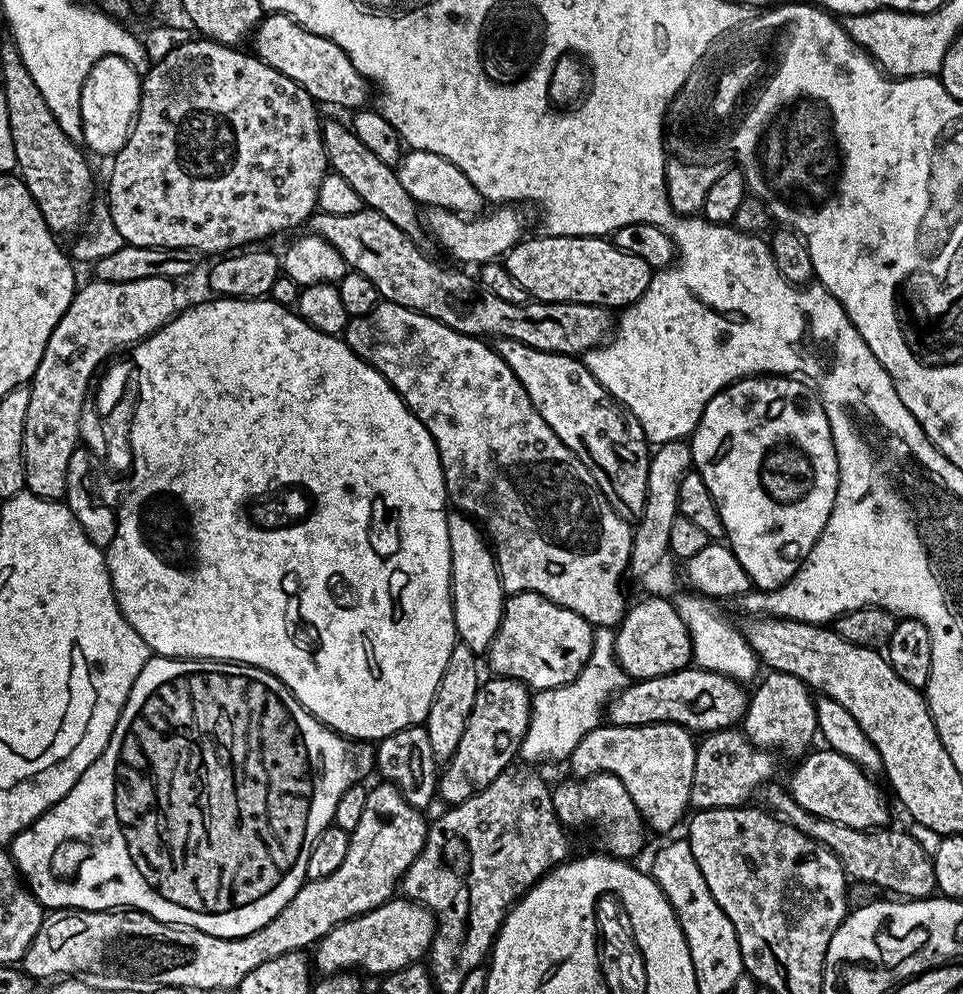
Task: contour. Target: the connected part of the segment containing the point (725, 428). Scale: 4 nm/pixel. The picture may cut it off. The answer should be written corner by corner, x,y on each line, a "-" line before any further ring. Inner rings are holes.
771,374
745,376
744,379
736,380
729,384
728,387
723,388
718,394
714,394
714,398
710,398
710,402
706,406
706,410
702,414
695,432
690,437
690,443
692,446
694,470
700,475
702,482
706,482
706,486
710,490
712,497
715,498
716,505
722,514
728,547
732,549
733,554
742,562
742,566
757,589
779,590
783,588
792,579
792,575
799,570
801,562
808,557
814,542
818,542
818,538
830,518
830,510
834,510
834,502
836,501
836,491
840,481
838,458
834,450
830,422
826,418
824,401
800,378
773,376

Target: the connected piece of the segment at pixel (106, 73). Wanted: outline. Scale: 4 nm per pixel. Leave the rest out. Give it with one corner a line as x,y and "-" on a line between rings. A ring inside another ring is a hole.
107,55
91,67
83,82
82,98
79,99
83,124
81,139
90,152
92,150
110,158
125,145
140,105
141,79
139,71
117,55

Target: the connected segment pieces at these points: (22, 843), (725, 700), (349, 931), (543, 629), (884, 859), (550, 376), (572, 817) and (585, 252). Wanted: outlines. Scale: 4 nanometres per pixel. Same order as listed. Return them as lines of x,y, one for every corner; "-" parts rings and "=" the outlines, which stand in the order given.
153,655
146,662
146,666
142,666
142,674
138,674
138,678
134,678
134,686
126,698
124,709
118,718
118,722
110,734
110,742
106,742
106,750
102,750
100,757
84,771
82,778
78,778
78,782
74,782
71,790
53,808
45,810
35,820
31,828
22,829
14,837
10,842
12,861
16,864
16,868
19,870
24,883
28,885
28,891
35,896
39,904
44,905
45,909
48,910
55,910
57,908
81,908
82,910
90,910
91,912
135,910
145,912
147,916
152,916
155,920
161,920
167,924
181,924
184,928
202,930
206,934
217,936
218,938
226,938
227,940
245,936
246,934
254,934
254,930
266,926
266,922
270,922
270,918
274,918
274,914
278,914
282,910
282,906
286,906
286,902
290,902
290,898
294,898
294,894
298,894
298,890
306,883
304,878
306,874
306,858
310,858
310,850
314,846
318,834
322,834
322,830
332,823
334,806
338,806
338,798
342,798
342,794
346,794
346,790
352,784
361,783
365,779
364,775
368,771
371,773
373,768
374,748
371,743
349,740
341,736
340,733
333,732
331,728
327,728
322,721
311,716
296,701
292,691
281,680
274,678
274,674
270,674
266,670
255,668
249,664
234,664
223,660
186,660
171,656
=
689,666
678,670
674,674
666,674
658,678
632,680
608,701
606,705
606,720
609,725
646,726
647,724
677,724
688,729
693,734
707,734
717,732
723,728
739,725
748,710
749,693
744,693
745,685
739,680
731,680
717,672
707,672
705,668
=
393,898
366,914
334,926
334,930
327,932
320,943
315,945
314,968
320,974
349,970
383,974
402,970
402,966
421,963
427,957
432,950
435,933
436,917
431,910
423,908
415,900
=
513,592
504,601
502,622
492,639
486,659
495,675
519,680
529,689
557,688
574,682
586,666
592,649
593,625
566,606
550,602
542,594
=
769,783
763,789
762,797
764,796
765,800
763,803
779,819
785,820
787,824
794,826
814,842
829,848
843,866
845,876
853,881
861,880
864,884
873,884
876,888
885,888
888,891
885,893
896,898
922,900
931,897
936,892
934,866
929,849
924,849
910,833
895,832
892,826
875,830
851,828
842,826
838,822
830,822
826,818
818,818
802,810
802,806
798,806
798,802
785,785
783,788
782,785
776,783
=
496,340
496,353
514,370
526,390
534,410
542,414
546,426
594,474
602,494
624,520
639,521
644,515
648,494
648,467
652,461
644,431
634,414
616,401
590,374
583,359
557,352
534,350
513,340
=
599,772
583,778
568,778
565,784
552,788
552,805
561,824
569,829
575,830
579,824
596,824
607,855
631,861
636,858
632,856
638,855
644,848
646,825
640,819
638,806
634,806
634,798
630,798
626,786
622,786
617,776
=
539,234
533,240
529,238
522,238
517,244
510,249
509,252
503,257
502,263
504,268
510,270
510,276
514,278
516,282
524,290
528,292
529,297
532,300
541,300
547,304
597,304
603,308
609,310
623,310
628,305
635,302
638,298
642,298
642,294
646,290
646,286
650,286
652,281
654,270
646,262
642,262
642,258
638,258
634,254
626,254
622,250
618,250
611,239
601,238
599,235
595,236
549,236
547,234

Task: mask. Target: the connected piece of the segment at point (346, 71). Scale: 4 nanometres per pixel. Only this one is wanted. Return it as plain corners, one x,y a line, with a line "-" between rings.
281,12
265,15
250,44
262,62
298,82
321,105
341,104
351,110
360,110
367,105
364,103
368,100
370,84
362,74
358,74
358,70
354,70
354,62
350,62
348,55
334,42
306,30
294,18

